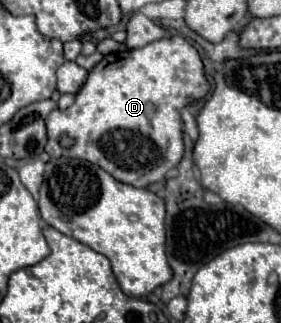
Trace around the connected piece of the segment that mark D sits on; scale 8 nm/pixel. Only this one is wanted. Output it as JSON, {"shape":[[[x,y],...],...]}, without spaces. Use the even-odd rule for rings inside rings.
{"shape":[[[180,35],[152,41],[140,49],[124,49],[104,55],[104,59],[88,73],[88,79],[78,91],[74,105],[70,105],[68,109],[54,109],[48,115],[46,153],[52,159],[76,157],[90,161],[92,165],[108,171],[116,181],[128,183],[132,187],[148,187],[150,183],[158,183],[170,169],[178,165],[184,155],[180,109],[190,99],[204,97],[208,93],[208,87],[210,85],[204,79],[204,67],[198,51]],[[62,133],[68,133],[76,141],[72,149],[60,147],[58,139]]]}

